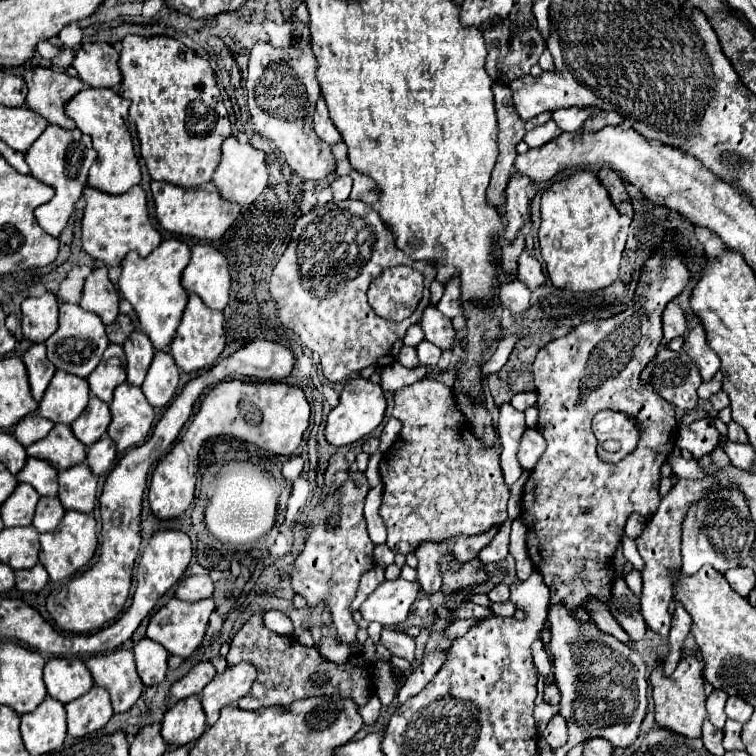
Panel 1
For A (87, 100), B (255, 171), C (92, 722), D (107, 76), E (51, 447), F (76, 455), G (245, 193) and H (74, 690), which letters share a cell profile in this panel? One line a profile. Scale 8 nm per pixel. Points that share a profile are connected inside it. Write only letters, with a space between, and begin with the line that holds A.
A
B G
C
D
E F
H

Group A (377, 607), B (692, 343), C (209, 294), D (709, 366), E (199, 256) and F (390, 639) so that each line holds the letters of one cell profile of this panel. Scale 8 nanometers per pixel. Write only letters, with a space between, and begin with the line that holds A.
A
B D
C E
F

